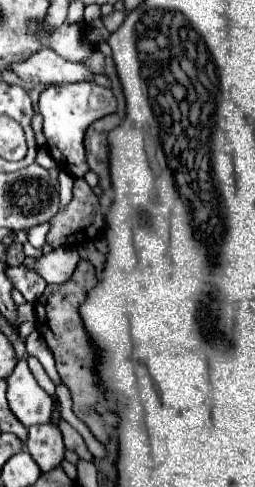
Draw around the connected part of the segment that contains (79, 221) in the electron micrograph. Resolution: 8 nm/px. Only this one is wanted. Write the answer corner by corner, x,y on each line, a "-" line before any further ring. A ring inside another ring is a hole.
74,179
74,197
62,213
50,221
46,243
52,247
70,245
72,237
96,237
104,231
104,217
92,187
84,179

